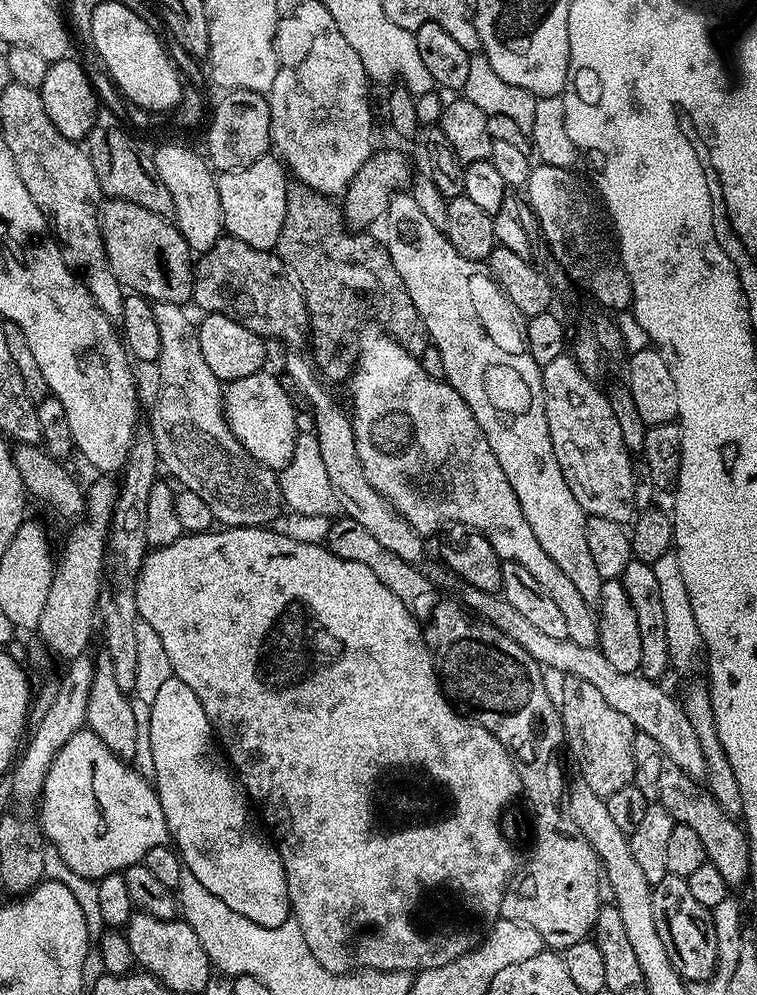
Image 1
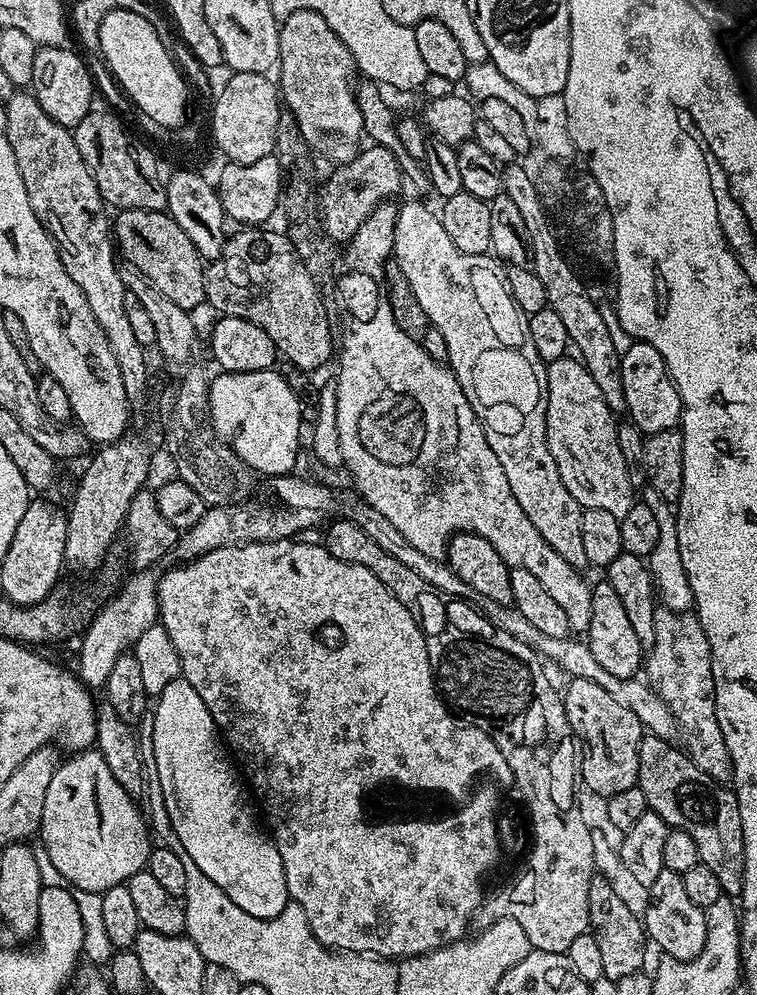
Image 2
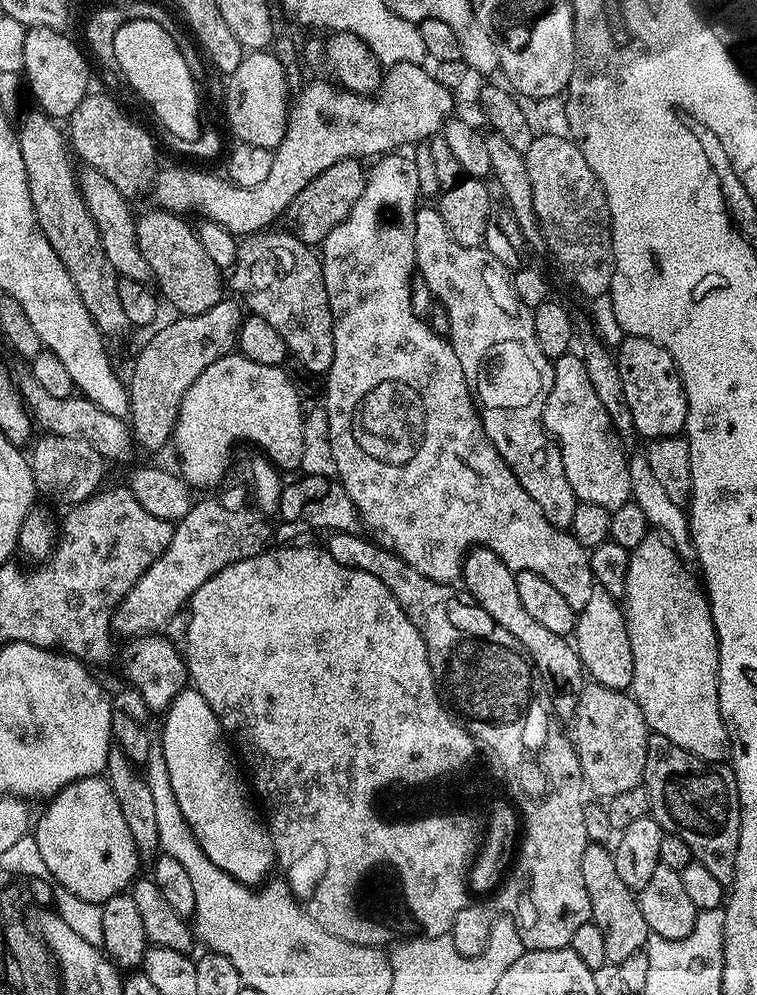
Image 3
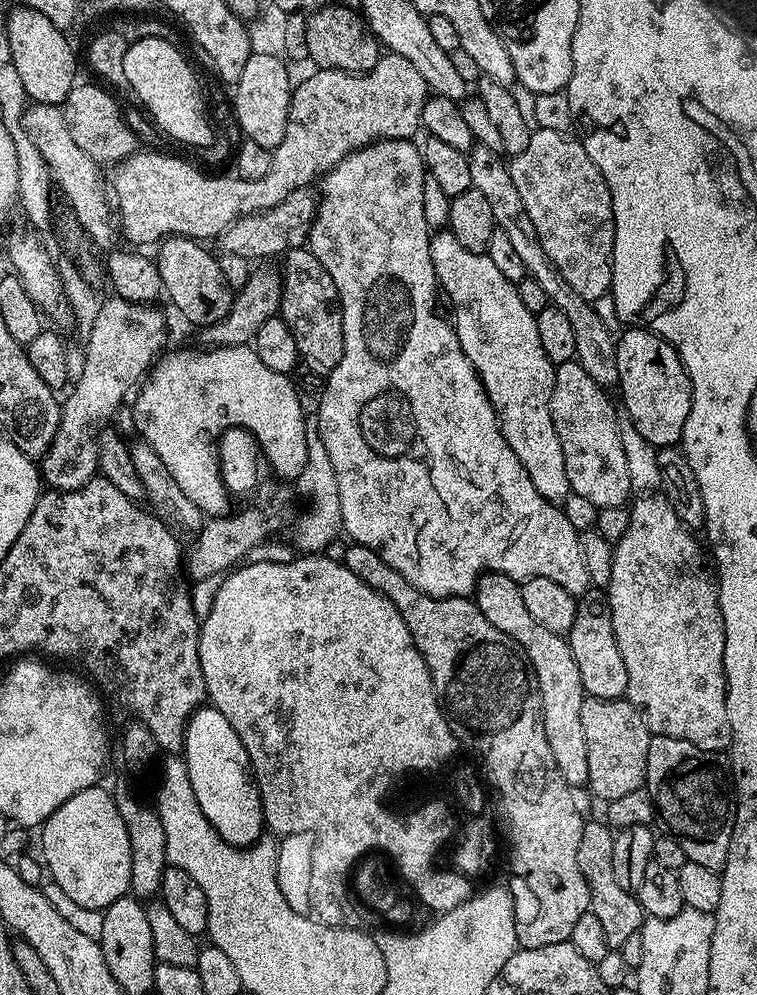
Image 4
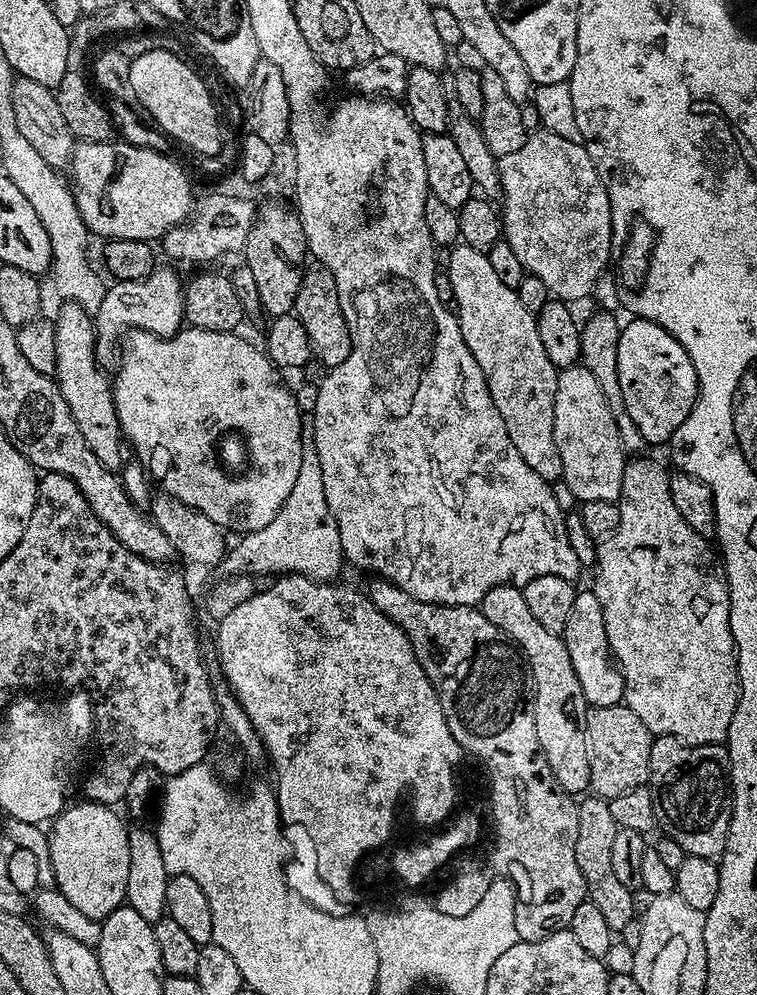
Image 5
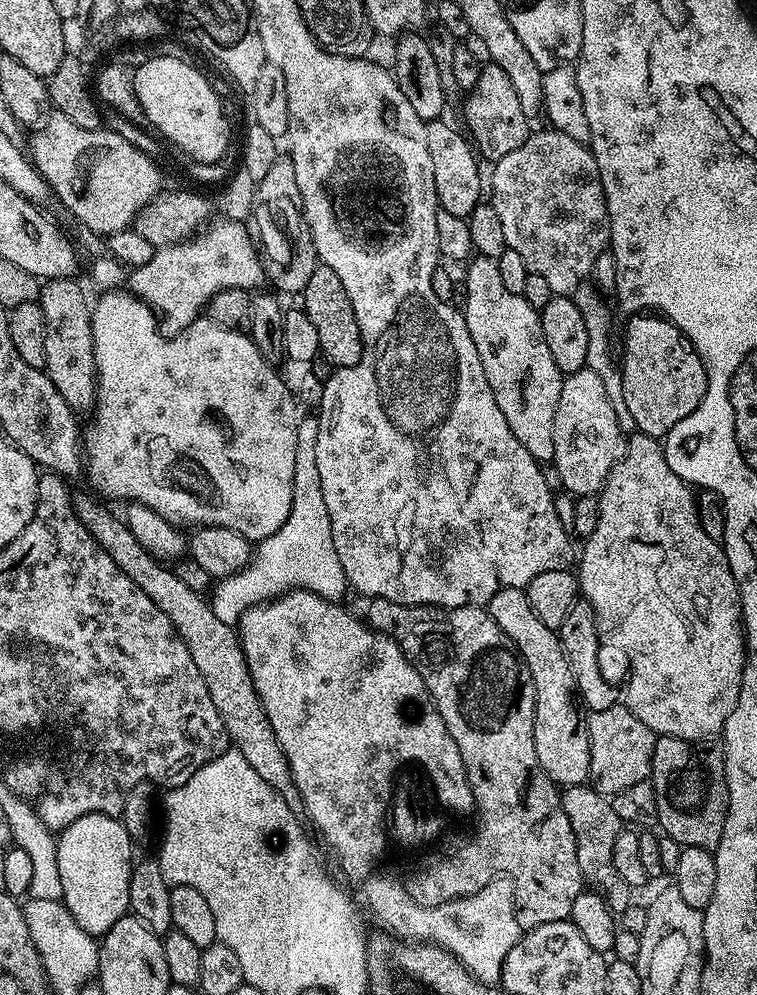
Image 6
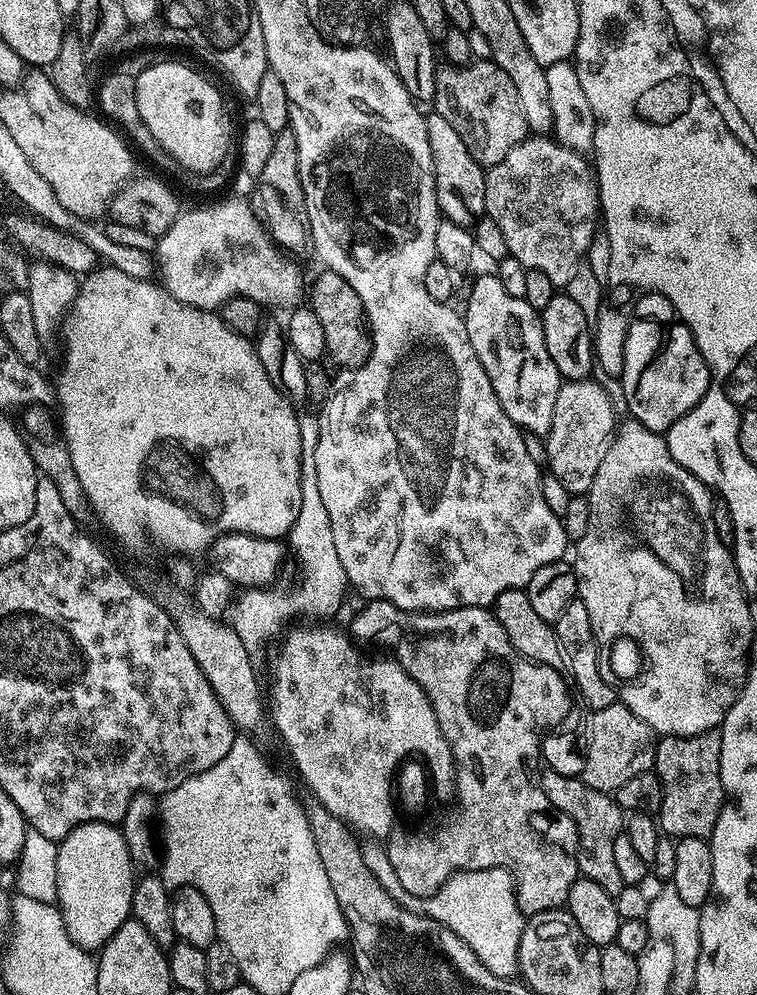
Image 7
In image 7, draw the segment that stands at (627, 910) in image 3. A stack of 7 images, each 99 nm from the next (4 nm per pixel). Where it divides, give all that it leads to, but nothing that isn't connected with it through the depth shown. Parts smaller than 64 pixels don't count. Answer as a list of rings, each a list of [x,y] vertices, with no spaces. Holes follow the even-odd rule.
[[[544,770],[538,776],[538,783],[541,790],[550,798],[550,802],[562,814],[566,814],[576,823],[579,849],[576,854],[576,867],[579,875],[590,882],[598,882],[602,890],[610,895],[617,896],[624,888],[622,873],[618,871],[618,865],[614,863],[614,838],[622,834],[626,824],[625,813],[618,807],[615,799],[609,793],[599,792],[579,776],[567,776],[566,774],[554,774]]]

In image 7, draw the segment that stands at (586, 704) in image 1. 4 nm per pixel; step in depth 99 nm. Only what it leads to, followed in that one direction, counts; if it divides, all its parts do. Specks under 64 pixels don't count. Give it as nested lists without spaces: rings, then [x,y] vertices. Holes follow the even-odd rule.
[[[622,702],[602,706],[591,713],[588,720],[588,736],[584,757],[586,766],[580,779],[599,792],[614,794],[629,778],[653,771],[656,763],[657,733],[652,731],[638,714],[634,714]]]

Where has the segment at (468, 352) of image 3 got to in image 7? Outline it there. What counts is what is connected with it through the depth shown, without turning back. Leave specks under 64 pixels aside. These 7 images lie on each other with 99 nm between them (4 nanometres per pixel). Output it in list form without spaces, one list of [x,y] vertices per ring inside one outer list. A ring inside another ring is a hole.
[[[488,274],[473,282],[462,315],[466,334],[470,334],[470,346],[474,346],[482,370],[486,370],[490,386],[494,386],[502,410],[524,432],[547,437],[562,377],[558,366],[554,366],[554,358],[550,358],[550,350],[546,350],[540,312],[531,308],[524,298],[506,294],[499,278]]]

